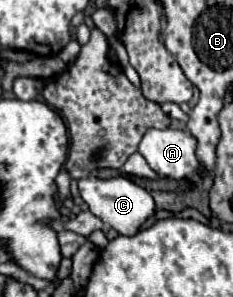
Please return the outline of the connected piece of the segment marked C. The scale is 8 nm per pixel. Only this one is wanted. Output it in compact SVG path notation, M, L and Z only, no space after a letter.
M86 177L78 181L78 189L80 189L80 197L88 203L90 211L100 217L100 221L104 225L110 225L112 229L116 229L120 235L136 235L138 227L154 213L156 205L152 195L138 187L136 183L132 183L126 177L116 177L116 179L98 179L98 177Z

